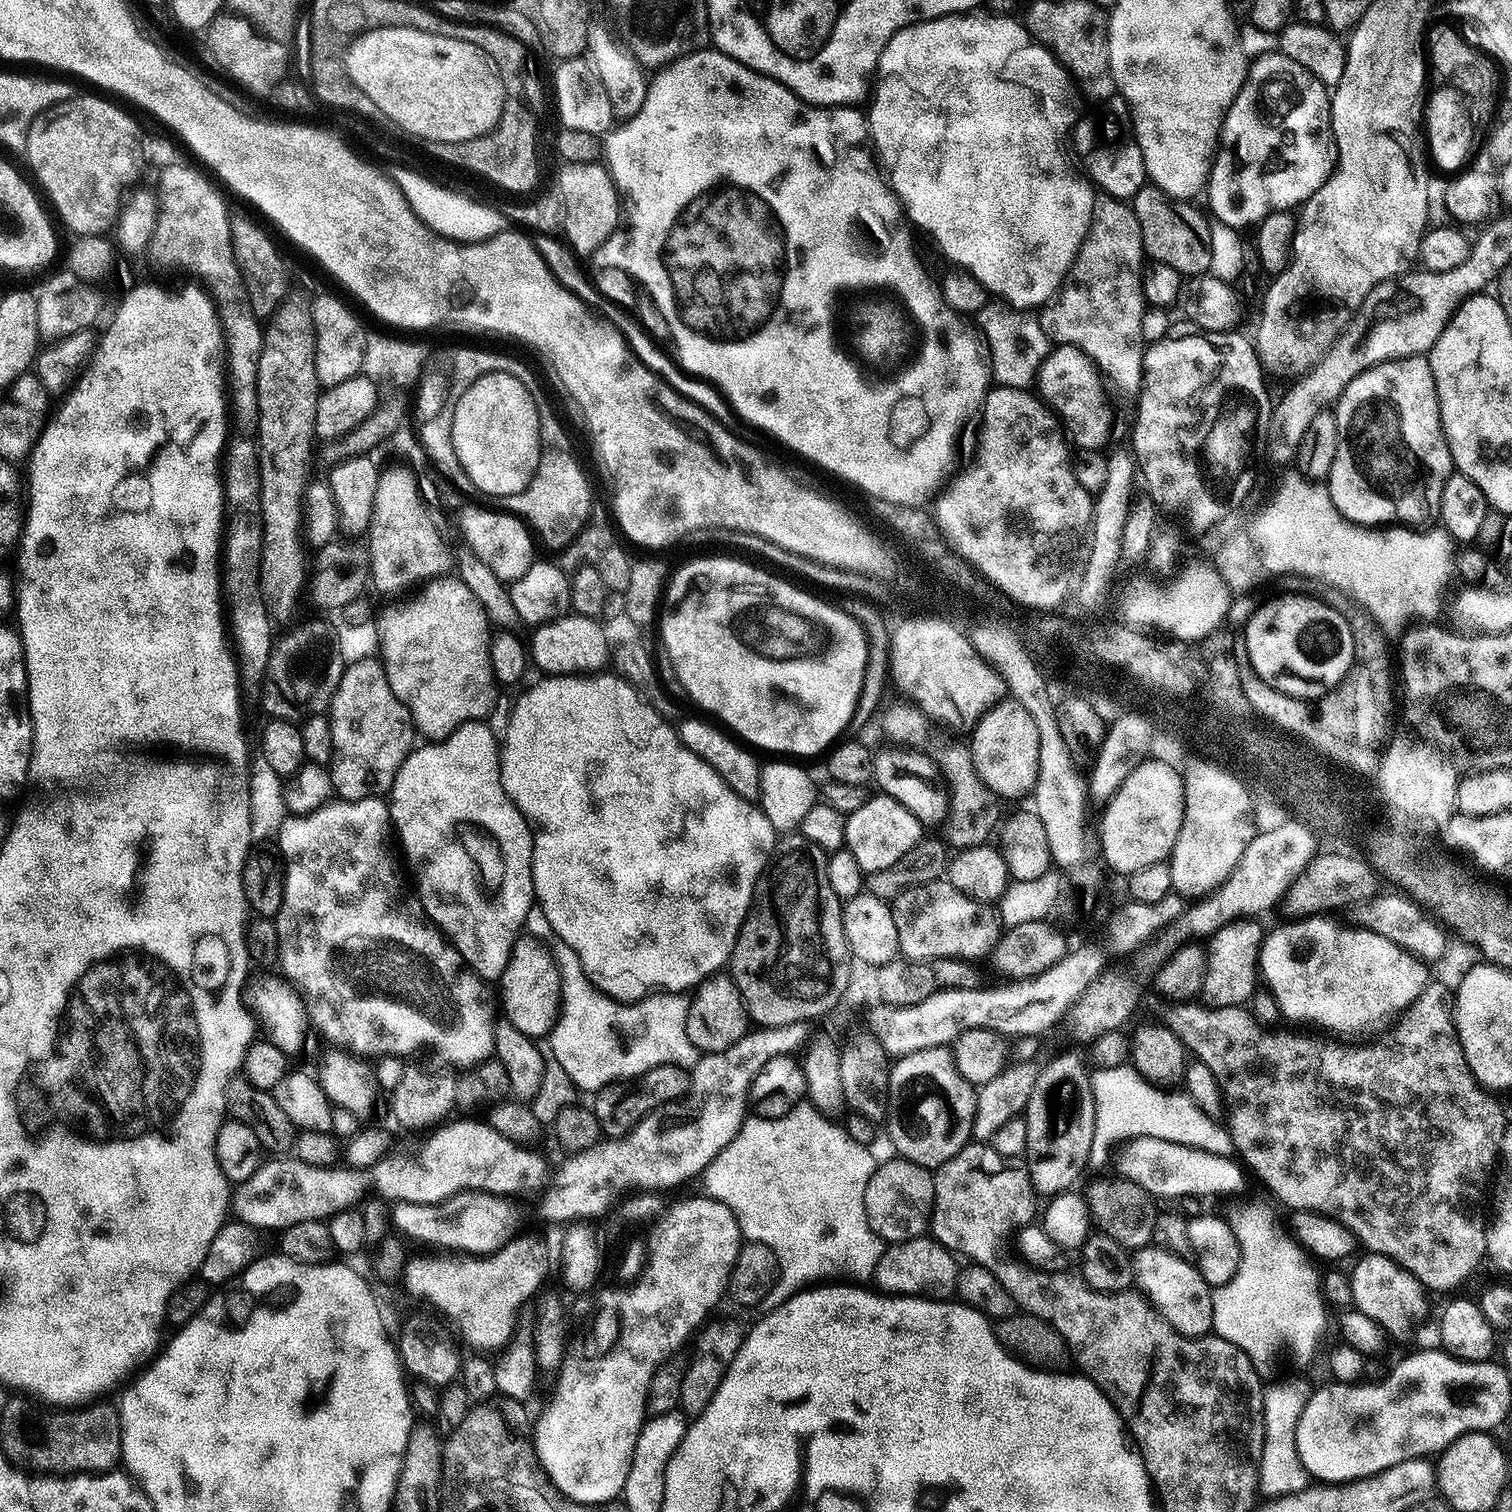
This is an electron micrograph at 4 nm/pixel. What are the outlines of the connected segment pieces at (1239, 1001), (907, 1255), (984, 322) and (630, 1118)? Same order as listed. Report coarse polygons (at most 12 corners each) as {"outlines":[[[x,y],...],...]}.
{"outlines":[[[1235,920],[1207,941],[1210,1008],[1247,1005],[1266,928]],[[932,1239],[888,1244],[874,1284],[948,1300],[961,1265]],[[988,302],[975,314],[1001,388],[1027,389],[1050,351],[1039,319]],[[687,1068],[646,1070],[595,1093],[600,1131],[623,1138],[646,1114],[684,1099]]]}

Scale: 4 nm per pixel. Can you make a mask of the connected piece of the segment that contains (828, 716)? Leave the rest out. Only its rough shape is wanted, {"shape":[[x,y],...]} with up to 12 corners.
{"shape":[[725,554],[671,573],[676,680],[753,749],[827,753],[861,621]]}

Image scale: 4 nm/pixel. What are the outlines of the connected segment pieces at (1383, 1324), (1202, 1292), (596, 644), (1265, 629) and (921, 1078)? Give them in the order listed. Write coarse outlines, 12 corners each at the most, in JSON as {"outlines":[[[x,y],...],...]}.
{"outlines":[[[1368,1252],[1350,1268],[1352,1303],[1408,1340],[1430,1293],[1390,1258]],[[1155,1246],[1132,1256],[1135,1287],[1183,1336],[1212,1332],[1212,1289]],[[599,619],[539,625],[530,660],[549,676],[596,674],[610,660]],[[1312,596],[1261,603],[1254,670],[1319,700],[1354,658],[1347,615]],[[951,1047],[888,1069],[895,1155],[941,1168],[972,1140],[977,1089]]]}

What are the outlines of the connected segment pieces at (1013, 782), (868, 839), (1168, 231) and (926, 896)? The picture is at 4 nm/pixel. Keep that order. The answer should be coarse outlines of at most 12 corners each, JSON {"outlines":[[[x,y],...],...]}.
{"outlines":[[[1000,700],[970,735],[974,766],[997,797],[1038,778],[1038,726]],[[864,800],[844,822],[844,847],[865,874],[914,850],[922,826],[902,802]],[[1151,182],[1130,203],[1144,254],[1184,278],[1209,271],[1212,224]],[[947,879],[891,901],[900,956],[979,961],[1001,935]]]}

